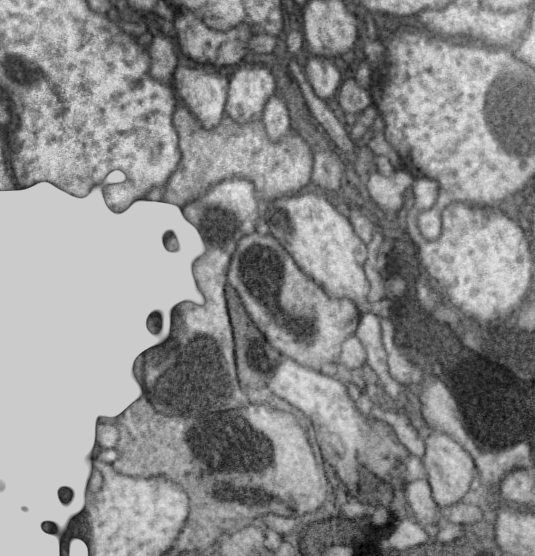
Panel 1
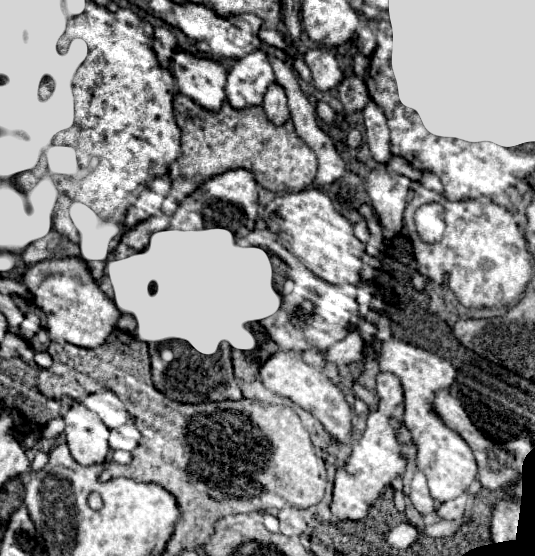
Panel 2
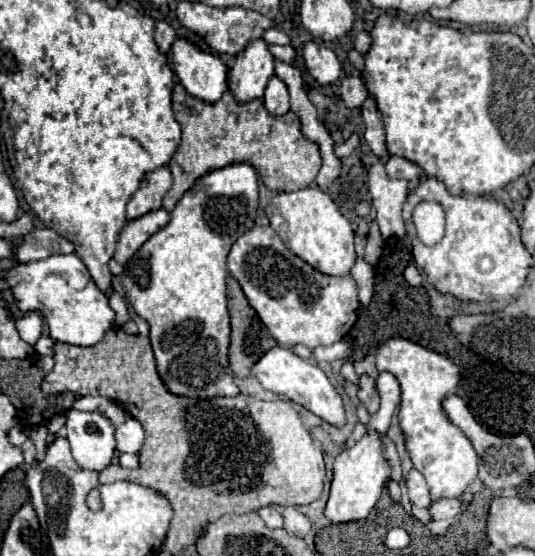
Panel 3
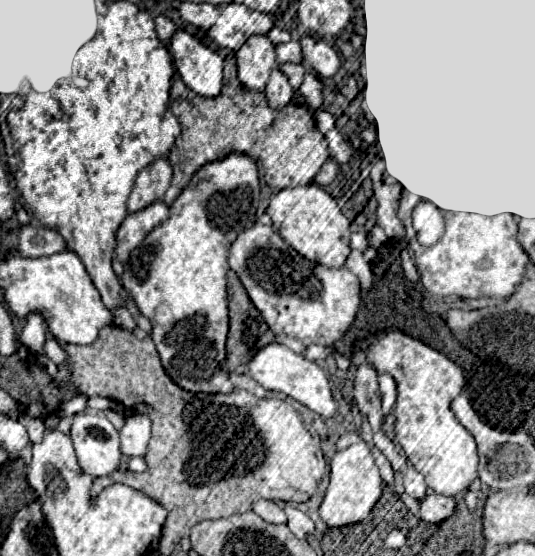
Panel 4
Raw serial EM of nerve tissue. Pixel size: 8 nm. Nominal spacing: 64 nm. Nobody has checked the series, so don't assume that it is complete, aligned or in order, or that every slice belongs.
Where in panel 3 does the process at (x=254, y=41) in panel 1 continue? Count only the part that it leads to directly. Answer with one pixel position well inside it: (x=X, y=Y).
(x=274, y=37)

